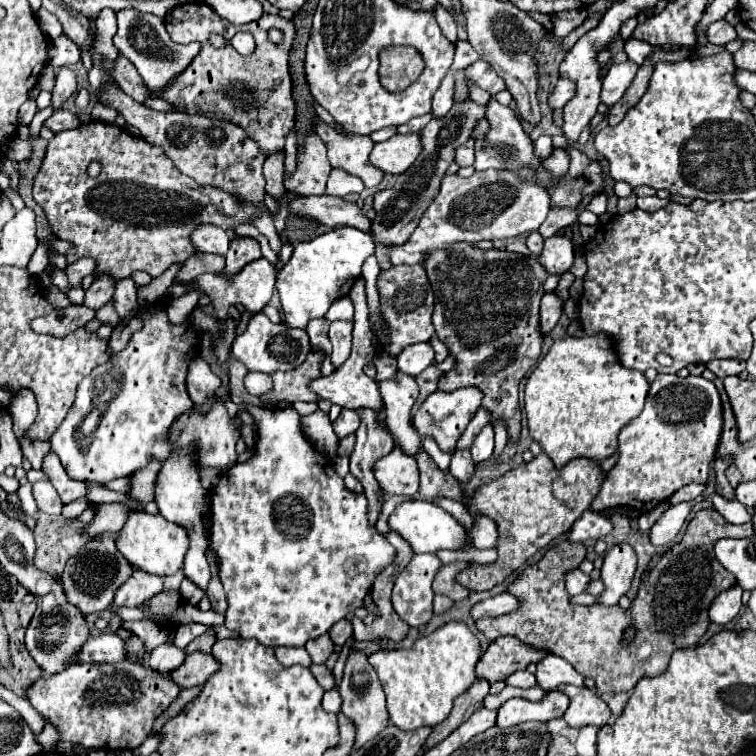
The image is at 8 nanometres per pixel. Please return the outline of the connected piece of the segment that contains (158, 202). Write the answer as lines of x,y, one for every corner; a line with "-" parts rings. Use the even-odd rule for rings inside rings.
89,121
77,129
59,131
47,145
47,153
43,165
33,181
33,199
43,207
51,231
57,239
67,239
75,243
67,253
67,261
73,263
81,257
93,257
97,261
97,273
109,273
117,281
129,277
133,271
145,271
151,277
159,277
173,263
183,263
193,255
193,245
189,245
189,233
193,225
201,225
199,221
209,221
221,225
227,231
233,231
237,223
251,223
245,217
245,209
229,197
229,193
221,193
221,189
201,187
191,177
183,175
165,153
149,145
145,139
137,135
129,135
117,125
-
91,161
101,163
101,173
97,177
87,175
87,167

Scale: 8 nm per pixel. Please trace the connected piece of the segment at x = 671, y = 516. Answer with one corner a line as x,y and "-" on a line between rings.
691,501
669,505
669,509
657,519
657,523
649,531
651,543
653,545
667,545
667,543
671,543
675,539
675,535
679,533
679,529
683,527
691,507
693,507

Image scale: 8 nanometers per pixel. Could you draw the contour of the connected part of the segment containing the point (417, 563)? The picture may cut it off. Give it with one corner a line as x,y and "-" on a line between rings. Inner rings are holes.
415,555
397,575
391,603
407,625
421,627
429,623
433,615
431,583
441,567
437,555

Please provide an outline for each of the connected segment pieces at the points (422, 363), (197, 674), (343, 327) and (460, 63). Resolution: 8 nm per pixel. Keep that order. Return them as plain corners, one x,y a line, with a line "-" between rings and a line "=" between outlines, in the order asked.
413,343
401,351
397,361
401,373
415,377
435,361
435,353
429,343
=
191,653
185,657
185,663
171,673
171,677
177,681
181,689
195,687
195,685
205,685
205,681
221,669
221,663
209,655
209,653
=
333,321
329,327
329,341
333,345
331,349
331,361
338,368
351,353
351,321
=
457,39
457,45
455,45
455,61
453,61
451,69
465,69
471,63
475,63
477,59
479,59
479,53
471,47
471,43
469,41
463,41
463,39

